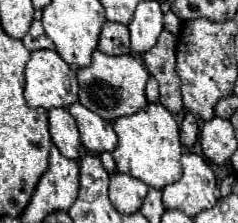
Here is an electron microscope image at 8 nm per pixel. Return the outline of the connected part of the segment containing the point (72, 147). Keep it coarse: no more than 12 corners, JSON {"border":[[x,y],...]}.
{"border":[[66,108],[50,114],[52,142],[78,160],[80,134]]}

